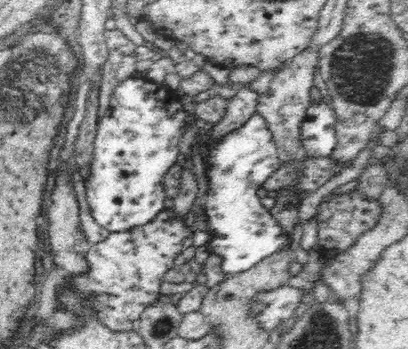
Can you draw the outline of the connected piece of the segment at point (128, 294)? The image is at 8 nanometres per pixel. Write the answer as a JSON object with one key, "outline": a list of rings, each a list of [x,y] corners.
{"outline":[[[164,209],[148,224],[110,233],[105,241],[93,245],[85,254],[90,271],[65,279],[64,283],[84,295],[84,307],[92,309],[93,316],[109,330],[132,333],[133,321],[157,301],[165,273],[175,265],[175,257],[183,251],[181,243],[192,238],[193,230],[185,226],[184,217],[175,216],[173,209]]]}

